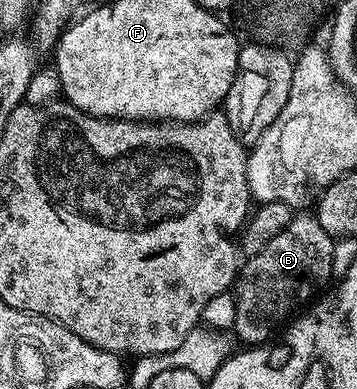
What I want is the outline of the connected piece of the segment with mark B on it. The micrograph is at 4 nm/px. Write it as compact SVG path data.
M304 215L293 216L292 222L278 231L278 235L274 235L274 239L270 239L262 251L247 258L239 266L234 282L234 333L237 338L240 336L244 340L245 346L265 344L273 336L271 333L275 325L283 326L297 310L307 306L333 280L331 259L334 238L322 231L322 223L318 223L314 215L300 216Z

